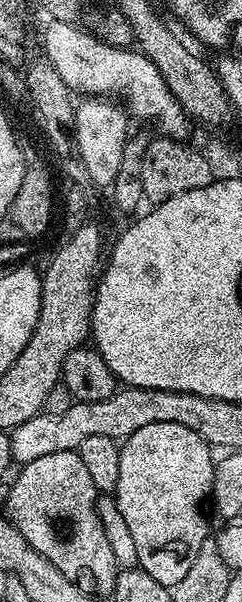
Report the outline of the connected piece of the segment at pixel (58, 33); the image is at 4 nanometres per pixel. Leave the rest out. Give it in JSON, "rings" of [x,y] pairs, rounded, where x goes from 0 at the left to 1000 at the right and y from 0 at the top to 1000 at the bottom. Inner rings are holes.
{"rings":[[[223,32],[202,38],[178,61],[178,91],[298,153],[417,161],[471,156],[475,141],[508,141],[508,171],[545,196],[645,199],[669,226],[744,233],[773,228],[777,191],[603,91],[554,80],[442,75],[397,56],[335,51],[322,40]]]}

